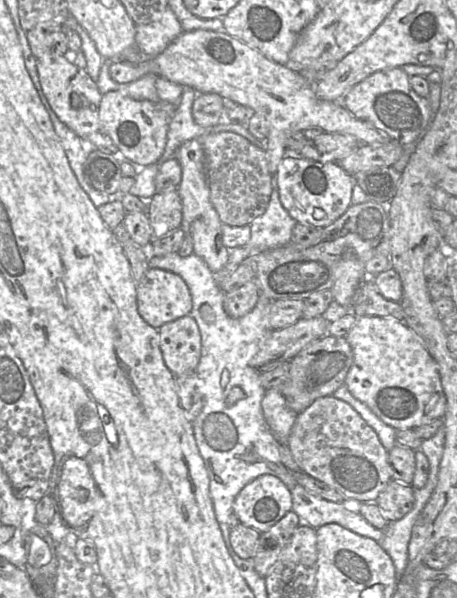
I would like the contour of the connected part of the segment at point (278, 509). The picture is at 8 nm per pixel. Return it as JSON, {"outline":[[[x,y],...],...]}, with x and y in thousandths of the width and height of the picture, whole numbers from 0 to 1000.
{"outline":[[[571,794],[521,824],[510,858],[523,871],[567,890],[582,890],[639,853],[632,816],[600,794]]]}

